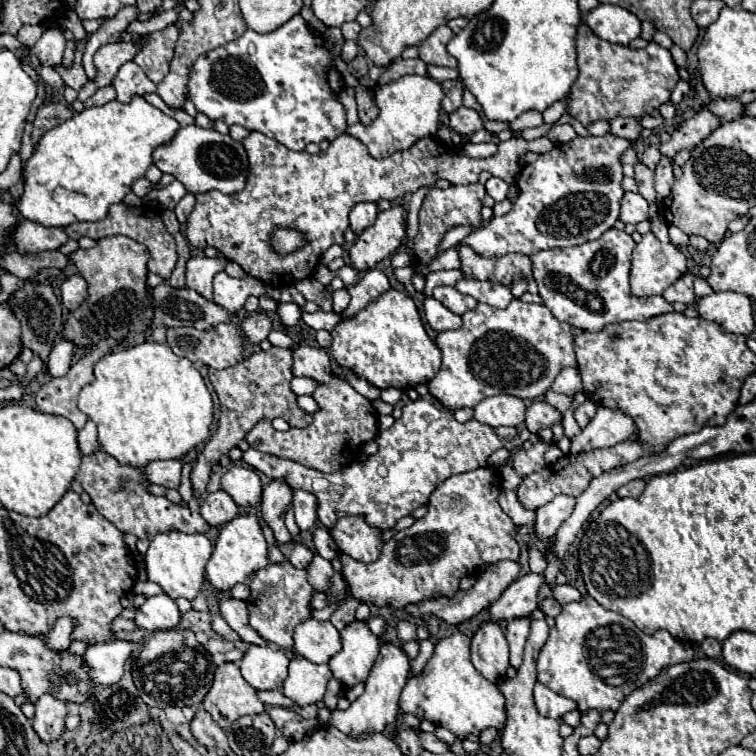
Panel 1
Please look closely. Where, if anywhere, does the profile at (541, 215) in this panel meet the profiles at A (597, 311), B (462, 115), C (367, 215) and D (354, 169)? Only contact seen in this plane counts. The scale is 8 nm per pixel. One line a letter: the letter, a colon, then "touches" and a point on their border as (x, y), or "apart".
A: touches (572, 246)
B: apart
C: apart
D: touches (548, 151)

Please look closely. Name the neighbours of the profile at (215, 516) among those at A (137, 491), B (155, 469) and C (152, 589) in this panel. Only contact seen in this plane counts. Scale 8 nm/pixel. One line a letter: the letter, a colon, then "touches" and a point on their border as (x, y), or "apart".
A: touches (205, 520)
B: apart
C: apart

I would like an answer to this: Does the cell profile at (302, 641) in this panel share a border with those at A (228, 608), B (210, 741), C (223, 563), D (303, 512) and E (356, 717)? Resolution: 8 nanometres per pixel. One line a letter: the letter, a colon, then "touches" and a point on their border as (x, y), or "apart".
A: apart
B: apart
C: apart
D: apart
E: apart

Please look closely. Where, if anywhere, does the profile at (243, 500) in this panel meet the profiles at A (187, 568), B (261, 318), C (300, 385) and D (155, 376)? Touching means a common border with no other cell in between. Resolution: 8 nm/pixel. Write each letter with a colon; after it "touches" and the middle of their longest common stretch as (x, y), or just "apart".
A: apart
B: apart
C: apart
D: apart

